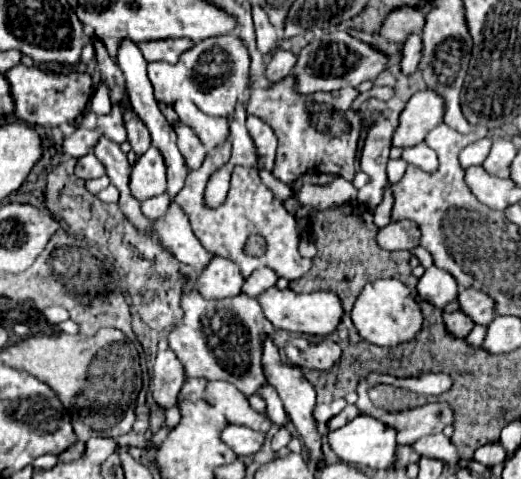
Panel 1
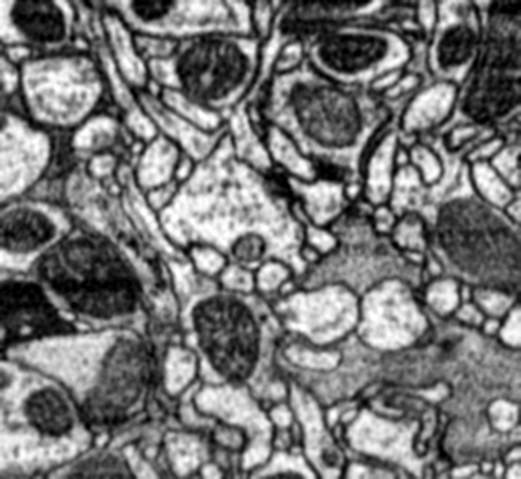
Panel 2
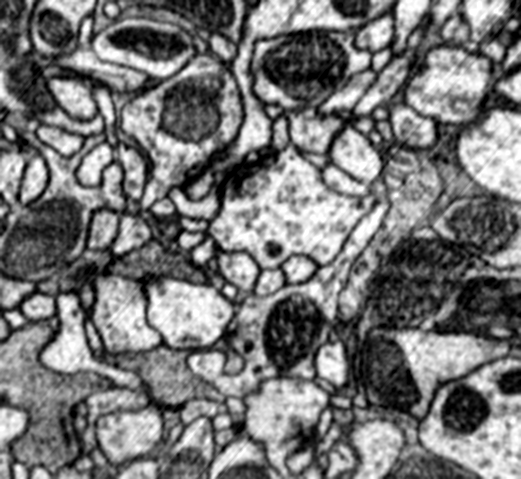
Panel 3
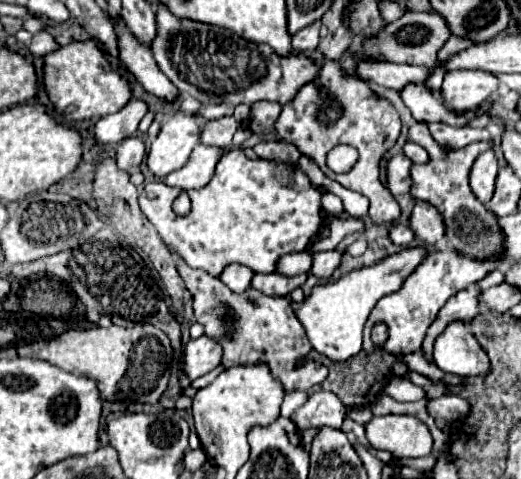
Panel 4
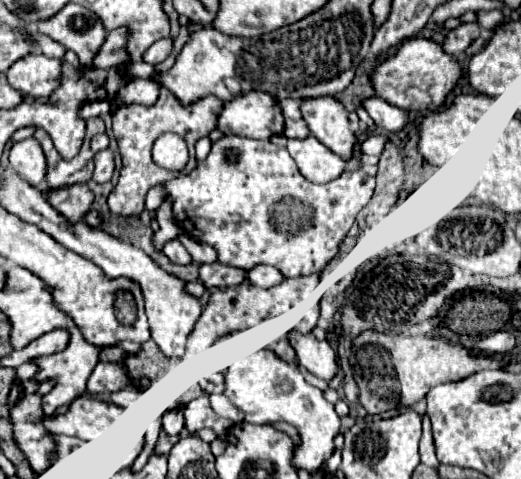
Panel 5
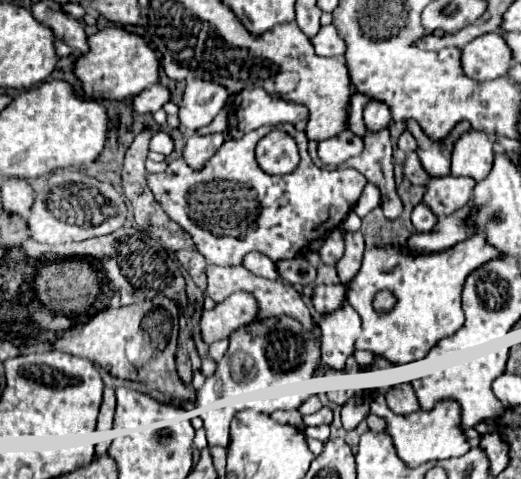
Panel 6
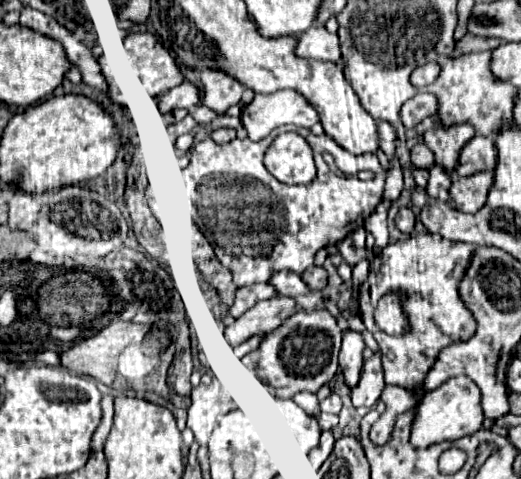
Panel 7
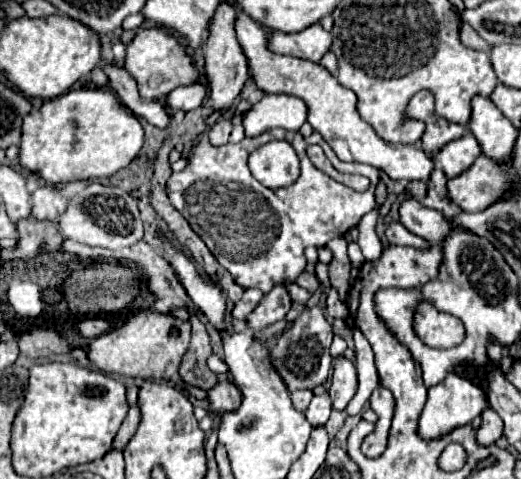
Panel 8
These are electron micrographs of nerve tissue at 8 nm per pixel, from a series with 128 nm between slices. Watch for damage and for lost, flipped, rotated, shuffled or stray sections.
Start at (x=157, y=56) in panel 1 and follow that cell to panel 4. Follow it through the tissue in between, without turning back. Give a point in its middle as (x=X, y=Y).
(x=138, y=17)

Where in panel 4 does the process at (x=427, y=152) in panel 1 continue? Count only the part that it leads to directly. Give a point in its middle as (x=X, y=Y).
(x=416, y=154)

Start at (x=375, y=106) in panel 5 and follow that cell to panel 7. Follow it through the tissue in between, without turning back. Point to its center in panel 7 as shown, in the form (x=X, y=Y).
(x=185, y=96)

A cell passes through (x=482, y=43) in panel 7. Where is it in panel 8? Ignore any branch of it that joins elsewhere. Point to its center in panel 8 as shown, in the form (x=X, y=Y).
(x=471, y=39)

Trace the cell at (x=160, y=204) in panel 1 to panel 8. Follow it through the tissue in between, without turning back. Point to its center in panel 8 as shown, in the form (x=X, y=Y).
(x=218, y=135)

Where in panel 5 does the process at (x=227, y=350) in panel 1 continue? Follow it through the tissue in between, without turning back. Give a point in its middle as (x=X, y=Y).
(x=255, y=310)

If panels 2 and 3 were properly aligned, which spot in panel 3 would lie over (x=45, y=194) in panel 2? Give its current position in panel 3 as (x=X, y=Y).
(x=475, y=194)

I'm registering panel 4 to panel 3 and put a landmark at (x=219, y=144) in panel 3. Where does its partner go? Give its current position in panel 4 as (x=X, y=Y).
(x=301, y=144)

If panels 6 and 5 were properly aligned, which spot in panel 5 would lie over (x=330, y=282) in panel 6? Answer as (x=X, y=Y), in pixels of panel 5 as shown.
(x=177, y=278)

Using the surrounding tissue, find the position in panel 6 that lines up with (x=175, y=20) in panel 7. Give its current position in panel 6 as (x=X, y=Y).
(x=168, y=14)

